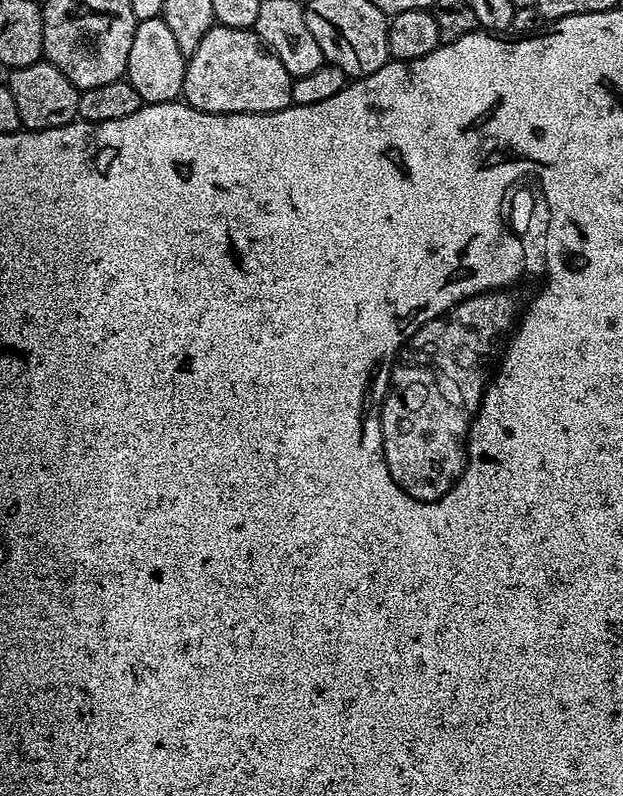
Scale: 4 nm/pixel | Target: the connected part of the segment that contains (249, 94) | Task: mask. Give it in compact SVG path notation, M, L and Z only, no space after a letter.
M213 26L202 38L198 50L187 57L182 96L189 106L203 112L277 112L292 104L293 79L276 55L260 43L255 31Z

